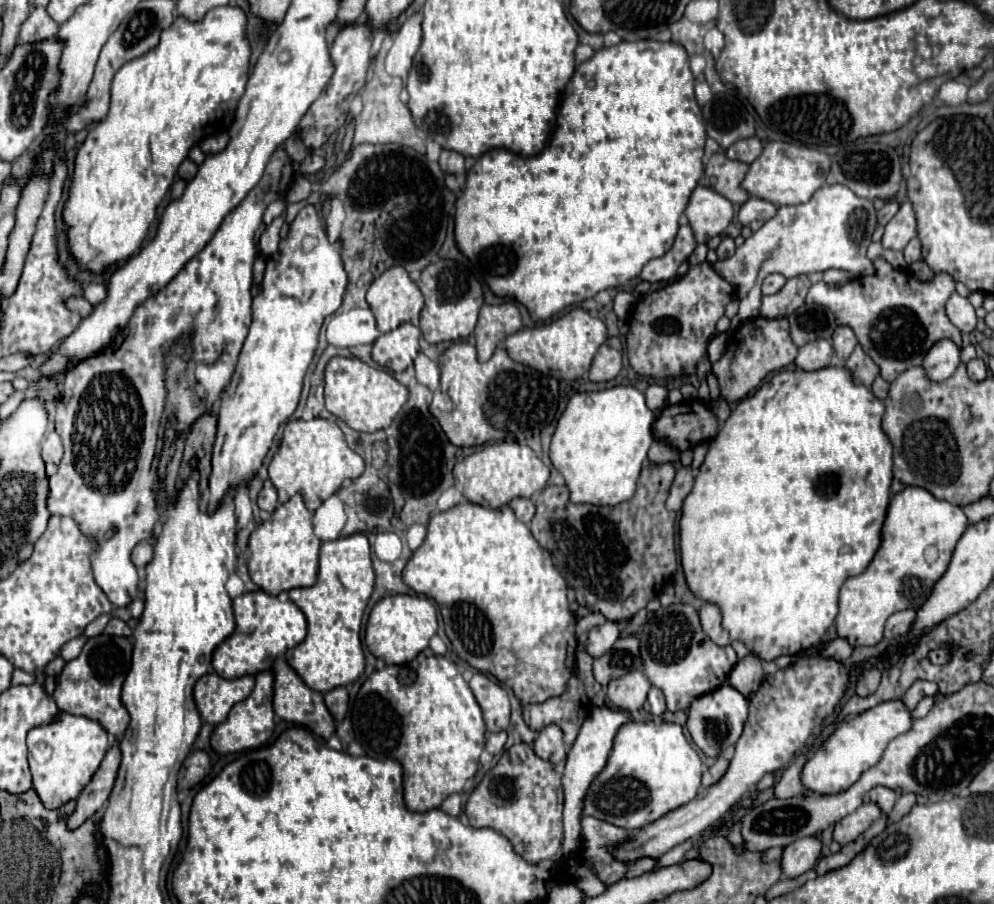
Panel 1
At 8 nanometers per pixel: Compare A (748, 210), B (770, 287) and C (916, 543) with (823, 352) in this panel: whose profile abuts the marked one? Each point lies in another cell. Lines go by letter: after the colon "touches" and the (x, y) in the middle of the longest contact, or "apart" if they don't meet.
A: apart
B: apart
C: apart

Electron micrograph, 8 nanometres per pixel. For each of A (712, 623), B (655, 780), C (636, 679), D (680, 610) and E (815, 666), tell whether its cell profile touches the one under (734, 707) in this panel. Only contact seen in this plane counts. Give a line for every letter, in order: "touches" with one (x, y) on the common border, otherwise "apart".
A: apart
B: touches (695, 747)
C: apart
D: touches (705, 693)
E: touches (744, 724)

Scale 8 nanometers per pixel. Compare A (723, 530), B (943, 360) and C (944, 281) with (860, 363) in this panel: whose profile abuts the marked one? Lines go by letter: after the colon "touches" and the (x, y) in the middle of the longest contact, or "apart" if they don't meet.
A: touches (852, 377)
B: apart
C: touches (870, 357)

